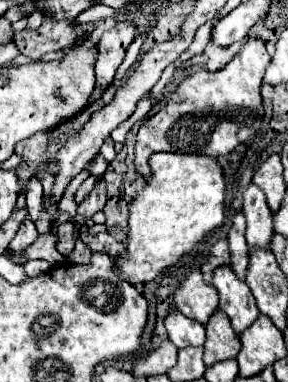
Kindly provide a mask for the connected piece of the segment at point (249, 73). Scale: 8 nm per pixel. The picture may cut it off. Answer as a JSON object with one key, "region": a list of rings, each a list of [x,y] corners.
{"region":[[[247,38],[233,60],[217,72],[195,72],[187,76],[169,96],[167,104],[147,118],[135,142],[135,168],[144,178],[151,176],[149,156],[155,152],[181,152],[203,156],[227,156],[233,148],[253,136],[263,120],[261,82],[271,56],[261,38]]]}

